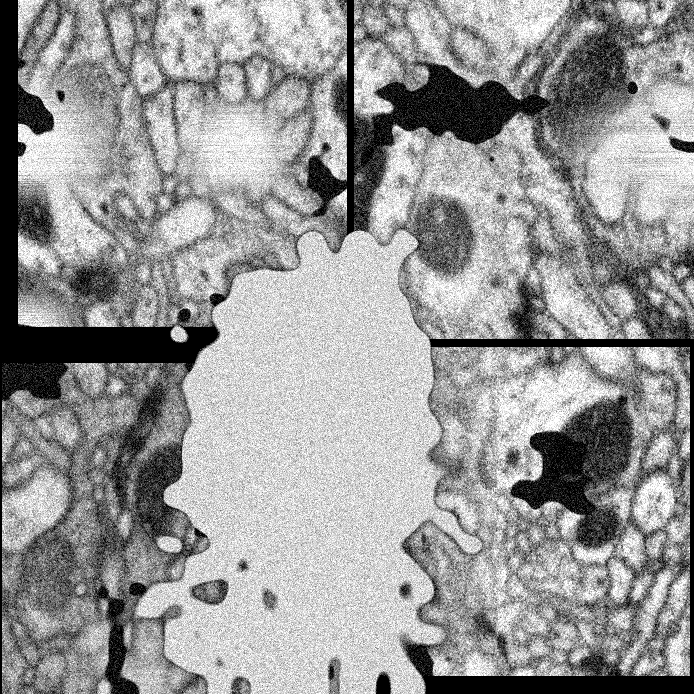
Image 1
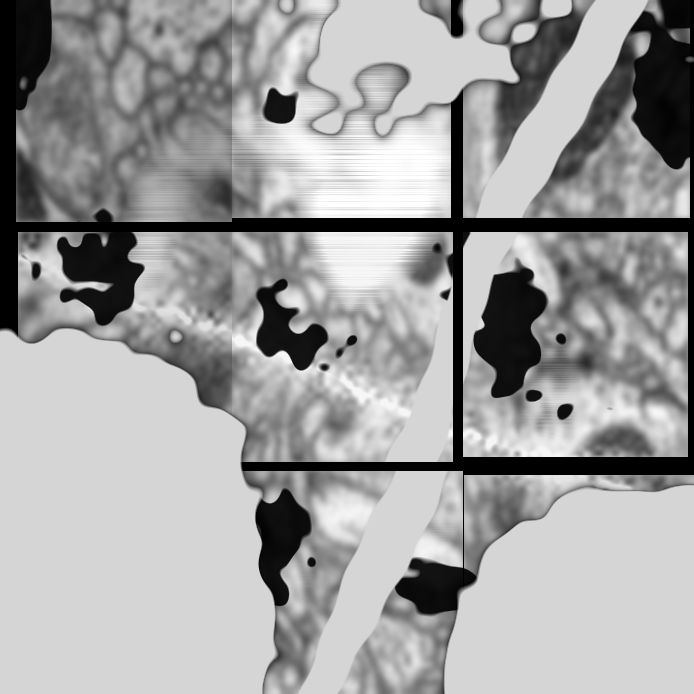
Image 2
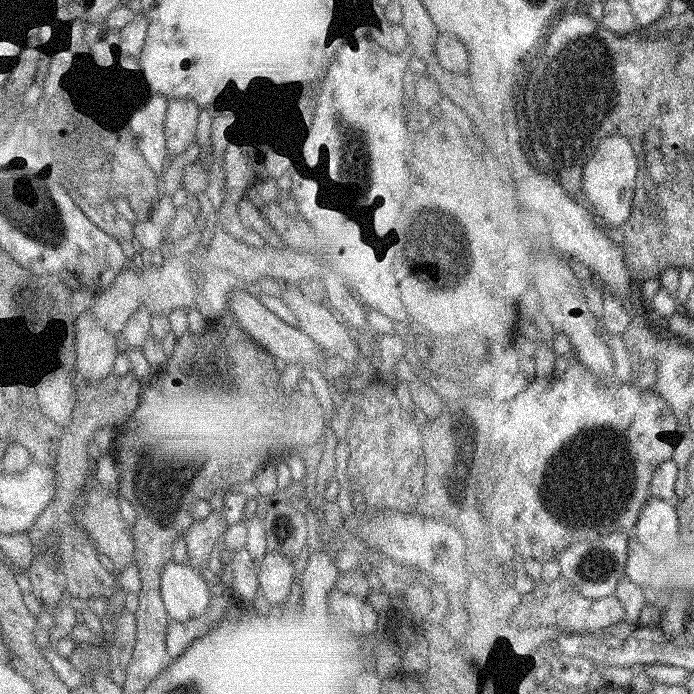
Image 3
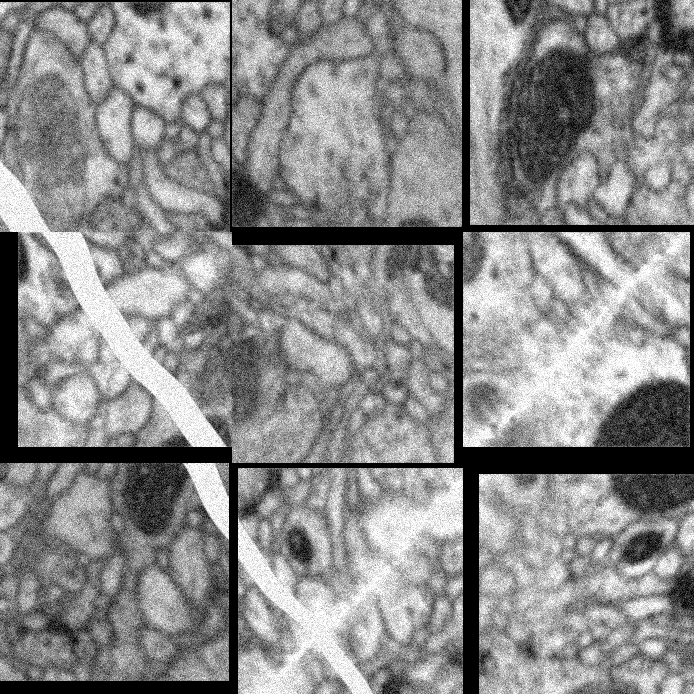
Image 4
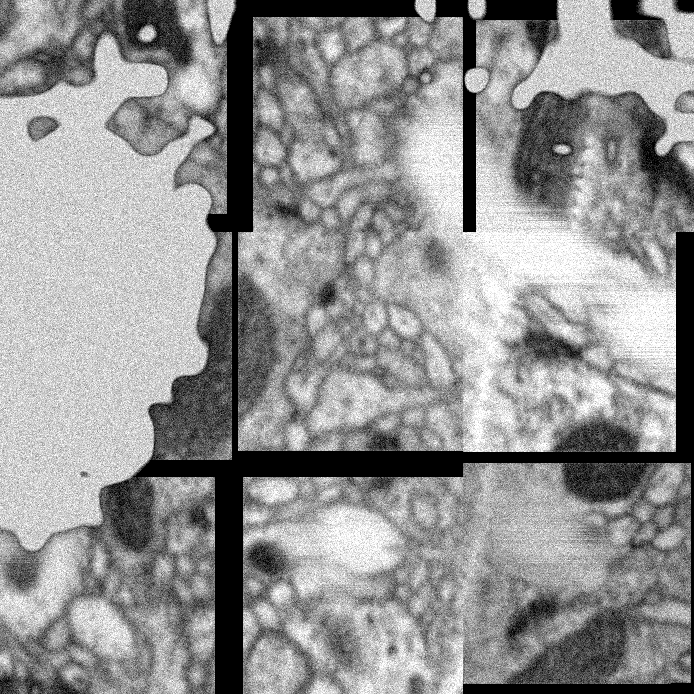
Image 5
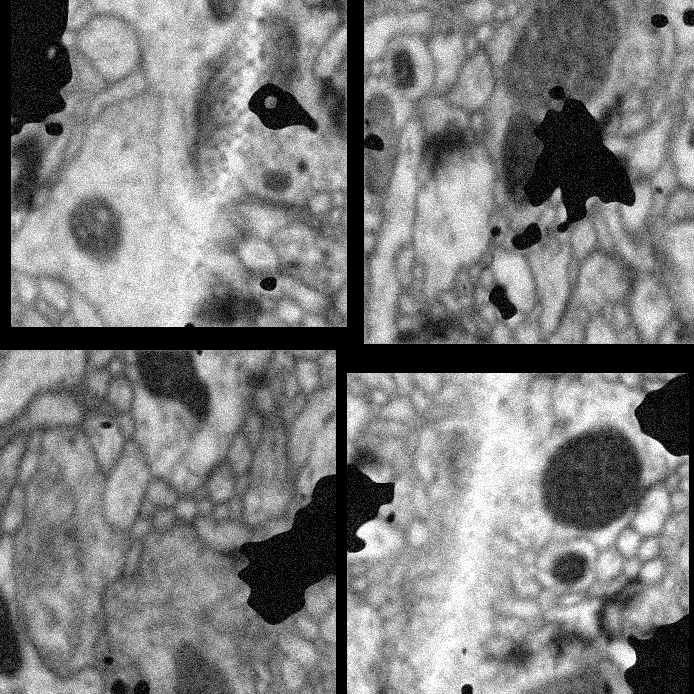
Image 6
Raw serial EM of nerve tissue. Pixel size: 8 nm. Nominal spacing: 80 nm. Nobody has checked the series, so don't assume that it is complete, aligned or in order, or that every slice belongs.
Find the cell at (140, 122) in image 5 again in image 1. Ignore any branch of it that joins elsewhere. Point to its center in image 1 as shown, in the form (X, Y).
(157, 113)

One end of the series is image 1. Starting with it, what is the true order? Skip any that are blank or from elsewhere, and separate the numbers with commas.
1, 3, 4, 2, 6, 5

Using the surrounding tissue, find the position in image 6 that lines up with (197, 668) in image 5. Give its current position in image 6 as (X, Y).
(571, 282)

